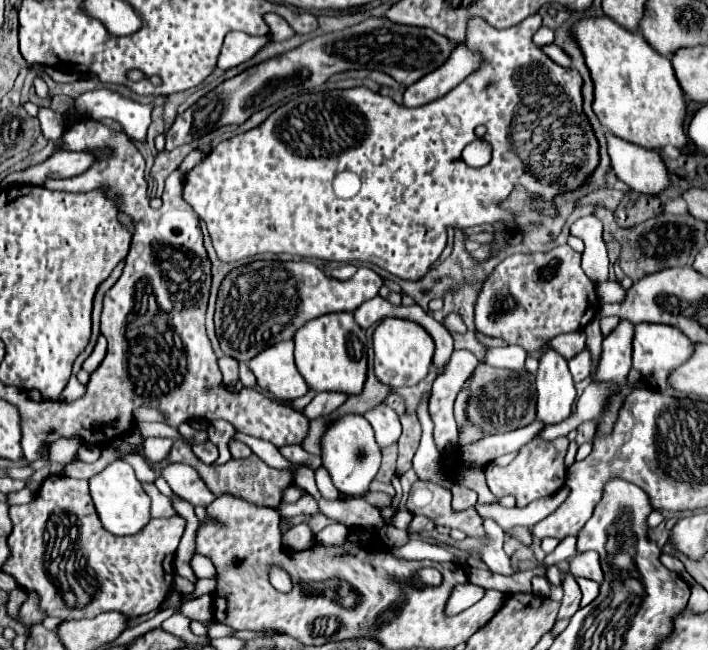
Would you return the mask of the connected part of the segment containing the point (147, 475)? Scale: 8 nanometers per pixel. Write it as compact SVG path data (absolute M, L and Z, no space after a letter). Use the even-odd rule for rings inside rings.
M127 455L127 459L123 459L123 461L133 465L137 479L141 483L155 483L155 471L151 467L147 467L147 463L143 463L143 459L139 459L139 455Z

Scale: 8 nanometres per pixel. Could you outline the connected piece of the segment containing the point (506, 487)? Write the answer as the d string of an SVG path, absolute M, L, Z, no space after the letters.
M537 437L537 439L529 441L527 447L521 447L519 455L507 467L497 467L497 465L489 463L485 467L485 477L487 477L487 485L489 485L491 493L495 497L513 495L517 499L517 507L525 507L539 497L549 497L549 495L557 493L565 485L567 471L565 471L563 459L567 455L567 447L569 447L567 437L561 437L555 441L543 441Z

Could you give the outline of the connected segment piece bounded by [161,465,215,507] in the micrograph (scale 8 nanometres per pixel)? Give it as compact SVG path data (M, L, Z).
M185 465L185 479L169 479L171 475L161 475L171 485L171 489L193 507L209 507L215 501L215 495L207 489L207 485L199 479L197 471Z

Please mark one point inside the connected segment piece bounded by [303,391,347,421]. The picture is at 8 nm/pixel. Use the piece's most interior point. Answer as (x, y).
(325, 403)

